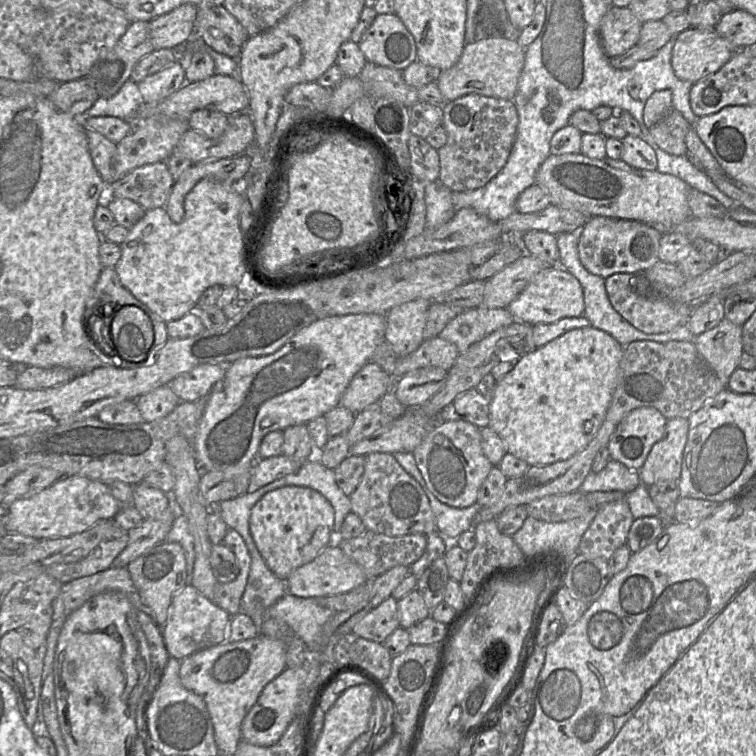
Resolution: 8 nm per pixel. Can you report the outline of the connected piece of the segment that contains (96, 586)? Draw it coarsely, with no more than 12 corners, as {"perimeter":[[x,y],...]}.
{"perimeter":[[110,567],[62,585],[53,601],[42,683],[67,617],[97,594],[137,592],[127,568]]}

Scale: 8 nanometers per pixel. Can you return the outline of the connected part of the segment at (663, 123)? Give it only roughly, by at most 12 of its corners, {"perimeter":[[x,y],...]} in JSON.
{"perimeter":[[672,109],[649,132],[656,144],[675,156],[686,156],[691,127]]}

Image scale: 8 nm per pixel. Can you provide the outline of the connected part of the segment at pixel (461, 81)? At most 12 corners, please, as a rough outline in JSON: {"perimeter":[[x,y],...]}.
{"perimeter":[[516,39],[466,44],[436,81],[445,102],[513,100],[525,63]]}

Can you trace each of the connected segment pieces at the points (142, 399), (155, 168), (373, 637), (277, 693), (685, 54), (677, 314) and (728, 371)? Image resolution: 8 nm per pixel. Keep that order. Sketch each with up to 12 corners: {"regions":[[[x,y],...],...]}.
{"regions":[[[166,384],[135,401],[144,422],[171,413],[180,400]],[[167,162],[139,166],[107,195],[146,211],[166,206],[174,182]],[[390,596],[358,621],[352,633],[383,643],[398,627]],[[305,667],[269,682],[242,721],[242,738],[275,744],[296,717]],[[713,28],[676,35],[671,64],[694,84],[737,51]],[[650,270],[605,278],[614,309],[646,334],[687,325],[695,304]],[[724,318],[696,336],[707,364],[728,384],[744,352],[742,326]]]}

